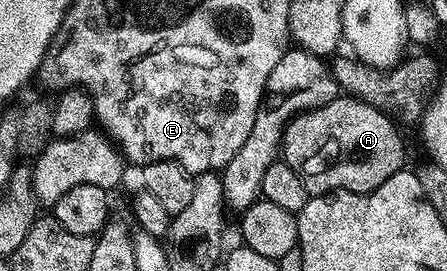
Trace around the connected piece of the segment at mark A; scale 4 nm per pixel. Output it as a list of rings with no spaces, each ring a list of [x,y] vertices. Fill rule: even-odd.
[[[340,95],[316,109],[296,113],[281,129],[281,159],[299,176],[309,195],[372,193],[389,175],[404,168],[403,141],[386,112],[356,97]]]

